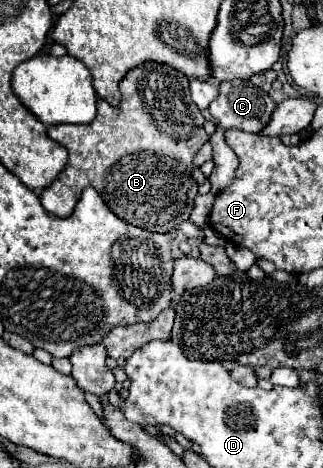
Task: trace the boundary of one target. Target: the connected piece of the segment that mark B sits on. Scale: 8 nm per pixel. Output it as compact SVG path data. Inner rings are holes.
M145 63L131 69L121 81L123 101L119 107L111 107L107 101L97 101L97 117L87 125L49 125L47 135L59 145L69 149L69 163L59 173L59 177L41 193L41 205L57 215L69 217L83 193L85 187L95 187L103 197L107 207L123 221L159 233L173 233L181 221L187 221L193 209L193 199L197 195L199 183L193 179L193 157L201 145L209 141L209 135L203 129L203 115L193 105L189 97L189 79L157 63Z

